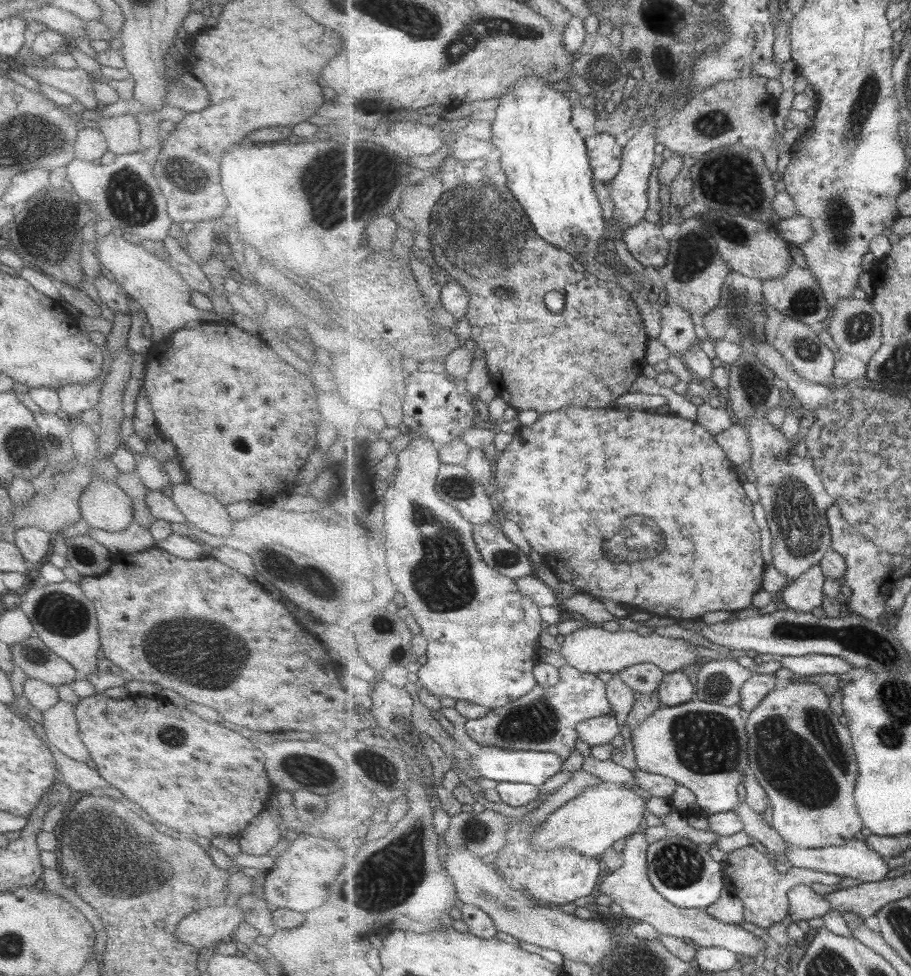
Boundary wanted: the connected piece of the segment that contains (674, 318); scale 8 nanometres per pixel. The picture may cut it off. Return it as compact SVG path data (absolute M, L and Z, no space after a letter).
M670 300L662 308L662 314L663 328L659 334L660 342L672 354L684 357L687 350L699 342L695 334L695 320L698 318L687 312L683 306Z

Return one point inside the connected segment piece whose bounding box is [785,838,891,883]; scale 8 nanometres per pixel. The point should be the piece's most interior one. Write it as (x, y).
(857, 859)

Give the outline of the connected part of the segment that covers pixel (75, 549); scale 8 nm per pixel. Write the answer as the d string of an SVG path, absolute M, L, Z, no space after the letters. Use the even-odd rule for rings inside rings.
M71 536L63 538L65 558L81 576L99 577L106 574L112 566L111 553L89 536Z

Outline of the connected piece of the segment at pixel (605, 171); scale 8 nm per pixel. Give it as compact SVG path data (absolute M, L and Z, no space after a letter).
M607 133L587 137L586 144L595 182L609 183L621 172L625 145Z

